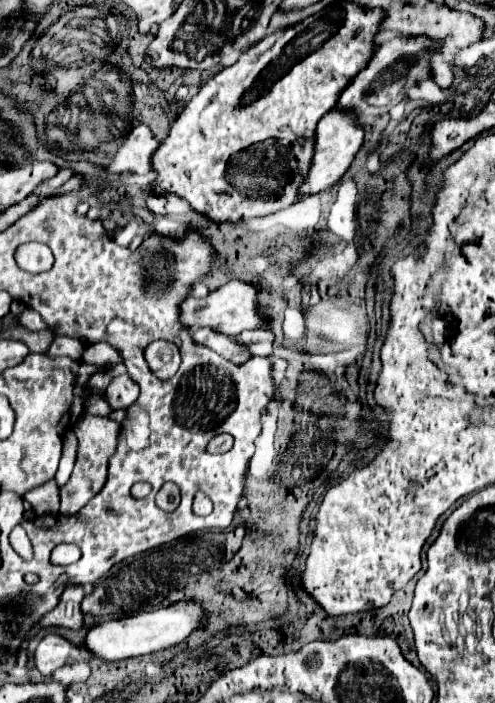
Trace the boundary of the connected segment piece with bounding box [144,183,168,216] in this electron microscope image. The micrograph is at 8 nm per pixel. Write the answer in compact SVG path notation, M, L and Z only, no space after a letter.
M152 183L144 191L147 208L154 214L163 215L168 214L166 210L167 200L165 197L157 196L151 191Z

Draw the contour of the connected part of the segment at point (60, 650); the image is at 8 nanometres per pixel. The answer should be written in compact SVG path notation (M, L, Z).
M48 634L34 652L38 672L46 678L52 676L54 670L68 664L72 650L76 650L76 646L70 640L58 636L58 634Z

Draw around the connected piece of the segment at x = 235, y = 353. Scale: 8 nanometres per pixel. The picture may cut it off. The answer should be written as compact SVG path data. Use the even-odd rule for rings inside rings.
M198 328L194 334L192 334L194 342L202 344L202 346L208 346L210 350L218 352L220 356L228 358L230 362L234 364L244 364L252 358L252 354L244 348L244 344L240 344L236 338L232 336L226 336L226 334L220 334L218 330L208 330L208 328Z

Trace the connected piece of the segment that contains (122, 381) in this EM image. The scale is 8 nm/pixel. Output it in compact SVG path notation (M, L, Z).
M120 374L116 376L112 382L112 386L106 388L106 400L110 402L110 406L114 410L118 408L128 408L132 406L132 402L138 398L140 388L136 382L132 382L130 374Z

